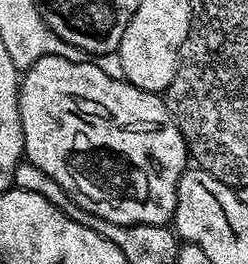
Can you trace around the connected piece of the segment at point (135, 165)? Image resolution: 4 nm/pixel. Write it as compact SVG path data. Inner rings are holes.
M46 55L35 61L30 68L23 70L18 84L24 157L30 163L34 163L34 167L38 167L38 171L46 171L46 175L50 175L50 179L54 179L54 183L58 183L62 187L62 191L66 191L66 195L70 195L70 199L74 199L74 203L78 203L78 207L82 207L102 219L110 219L110 223L122 223L123 225L168 225L175 218L178 179L184 174L184 170L189 168L190 154L182 131L178 131L161 94L142 91L124 80L123 77L110 79L110 75L106 75L106 71L102 71L102 67L98 67L91 60L85 59L82 63L70 63L70 59L62 59L58 55Z

